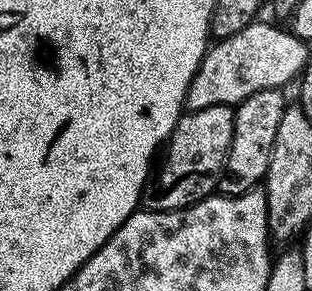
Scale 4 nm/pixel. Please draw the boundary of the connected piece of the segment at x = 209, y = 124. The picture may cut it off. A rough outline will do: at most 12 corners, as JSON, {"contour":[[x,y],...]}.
{"contour":[[234,107],[178,118],[147,211],[183,211],[215,194]]}

